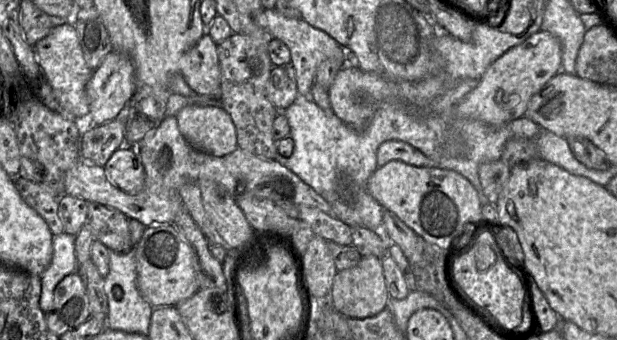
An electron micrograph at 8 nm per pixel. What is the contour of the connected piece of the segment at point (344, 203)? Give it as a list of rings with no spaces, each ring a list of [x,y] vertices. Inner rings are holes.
[[[297,94],[295,101],[283,113],[290,126],[290,137],[294,142],[294,150],[290,157],[286,158],[279,153],[275,160],[282,166],[295,173],[302,181],[315,190],[331,206],[333,215],[351,228],[364,227],[372,231],[380,231],[383,224],[384,208],[372,197],[367,189],[367,182],[377,166],[377,151],[379,146],[389,140],[408,143],[426,157],[435,162],[435,167],[455,171],[465,177],[476,189],[482,205],[491,202],[483,194],[479,180],[479,166],[484,162],[501,159],[505,143],[512,137],[524,137],[533,139],[538,134],[538,124],[522,116],[503,126],[492,126],[480,120],[456,120],[454,119],[446,127],[432,127],[432,115],[411,116],[406,113],[399,103],[385,103],[373,115],[367,126],[357,130],[342,122],[333,111],[324,111],[311,98]]]

